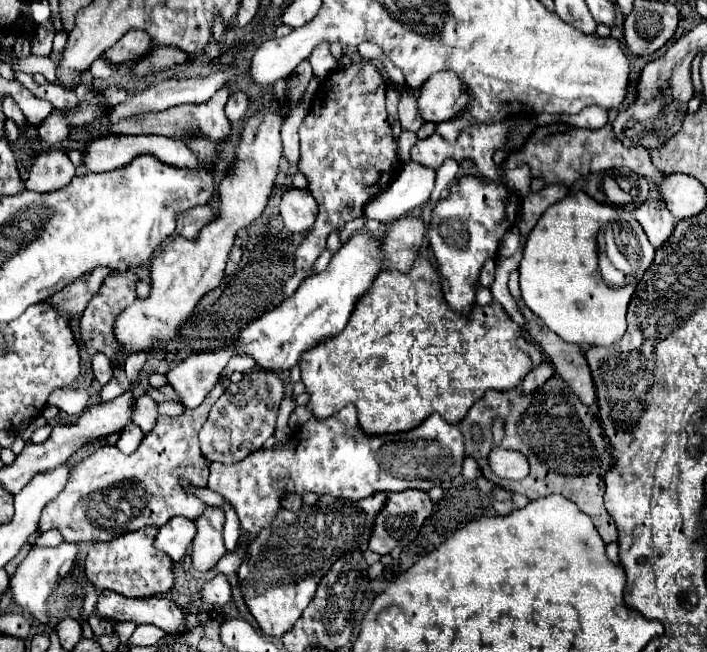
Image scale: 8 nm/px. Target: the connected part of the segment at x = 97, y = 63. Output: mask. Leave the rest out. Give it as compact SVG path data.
M103 57L95 59L93 65L91 65L91 75L93 75L95 79L107 79L107 77L111 75L111 67L109 67L109 63L103 61Z

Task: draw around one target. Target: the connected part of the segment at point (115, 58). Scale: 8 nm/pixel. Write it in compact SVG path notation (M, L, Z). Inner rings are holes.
M133 29L127 31L113 47L109 47L109 51L105 51L105 57L113 65L123 65L141 59L145 51L149 51L149 47L151 47L151 37L145 35L145 31L141 29Z

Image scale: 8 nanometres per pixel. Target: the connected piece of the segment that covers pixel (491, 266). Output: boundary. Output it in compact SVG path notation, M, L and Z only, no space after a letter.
M489 259L489 261L485 261L485 267L481 269L479 283L481 283L483 287L491 287L493 279L495 279L495 261L493 261L493 259Z

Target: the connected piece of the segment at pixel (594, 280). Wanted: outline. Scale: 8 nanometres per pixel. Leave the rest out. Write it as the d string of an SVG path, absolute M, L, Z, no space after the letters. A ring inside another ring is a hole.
M577 191L549 207L527 235L519 265L521 297L551 331L569 343L611 345L627 329L625 313L637 283L609 287L597 267L597 231L619 213L618 207L597 203L585 191Z

